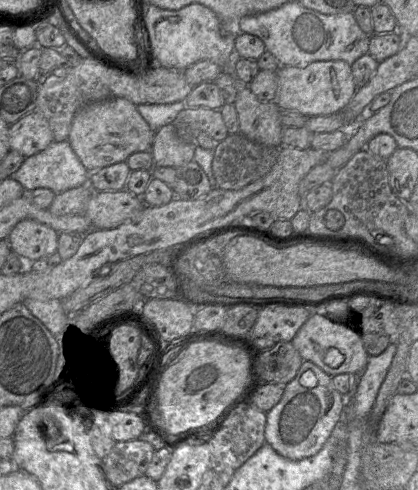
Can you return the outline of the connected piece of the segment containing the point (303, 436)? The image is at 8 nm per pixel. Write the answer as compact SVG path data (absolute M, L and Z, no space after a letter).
M303 361L295 378L285 386L279 403L267 412L265 441L284 458L298 461L316 455L347 411L347 398L333 386L332 376Z

